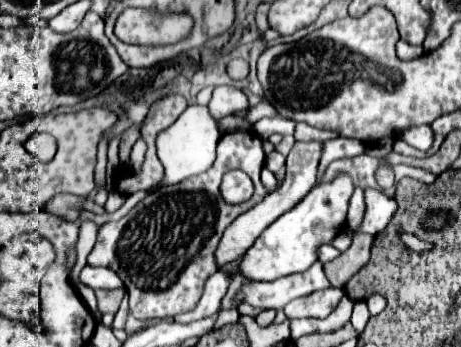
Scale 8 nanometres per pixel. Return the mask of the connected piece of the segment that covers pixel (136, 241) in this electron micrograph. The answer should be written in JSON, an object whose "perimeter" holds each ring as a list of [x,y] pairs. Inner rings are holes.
{"perimeter":[[[229,132],[217,146],[217,158],[215,164],[205,172],[197,174],[181,184],[175,184],[171,188],[161,188],[159,192],[147,196],[143,202],[139,202],[125,218],[119,222],[107,222],[99,226],[97,242],[93,246],[93,252],[87,256],[89,266],[107,266],[119,274],[119,278],[125,282],[125,288],[129,292],[129,314],[139,316],[141,320],[153,320],[153,318],[165,318],[175,316],[177,312],[189,312],[193,306],[197,306],[201,298],[201,290],[205,280],[217,270],[213,252],[221,240],[223,230],[243,212],[253,208],[257,202],[261,202],[267,196],[267,188],[259,180],[259,172],[263,168],[263,148],[261,138],[249,138],[247,132]],[[239,168],[249,174],[249,178],[255,184],[255,194],[249,202],[243,202],[241,206],[227,206],[219,198],[219,180],[221,176],[231,170]]]}

